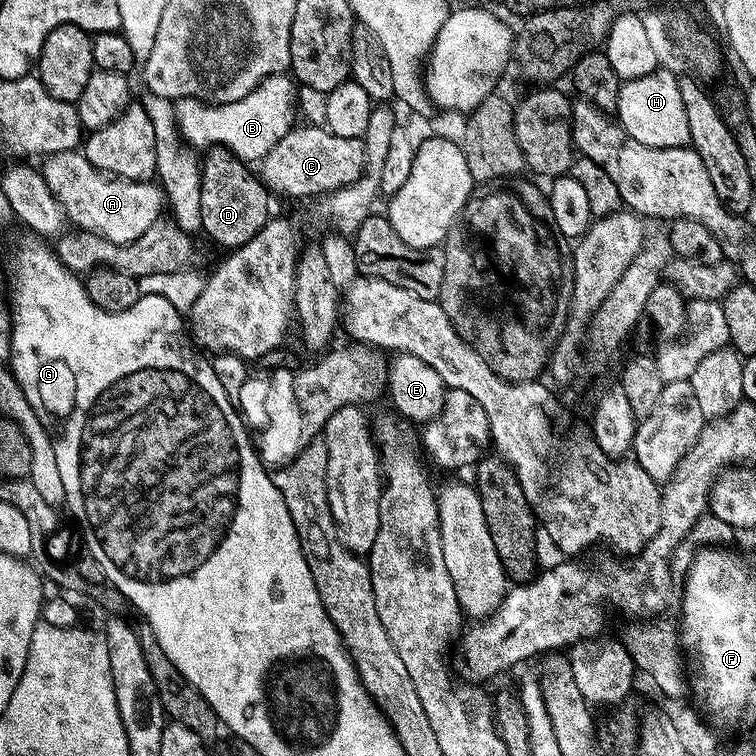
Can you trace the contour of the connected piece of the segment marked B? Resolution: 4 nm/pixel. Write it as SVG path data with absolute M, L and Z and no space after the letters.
M281 74L266 78L250 94L229 104L210 104L188 98L188 108L175 108L180 135L193 149L208 150L219 146L233 152L239 160L259 162L294 127L292 119L296 116L295 87L297 85L291 75Z

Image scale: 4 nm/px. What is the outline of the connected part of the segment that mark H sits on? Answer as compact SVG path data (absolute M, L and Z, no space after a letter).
M664 66L642 78L623 81L617 111L618 123L624 127L626 134L630 134L630 138L642 142L642 146L683 148L691 141L690 122L677 73L667 72Z

